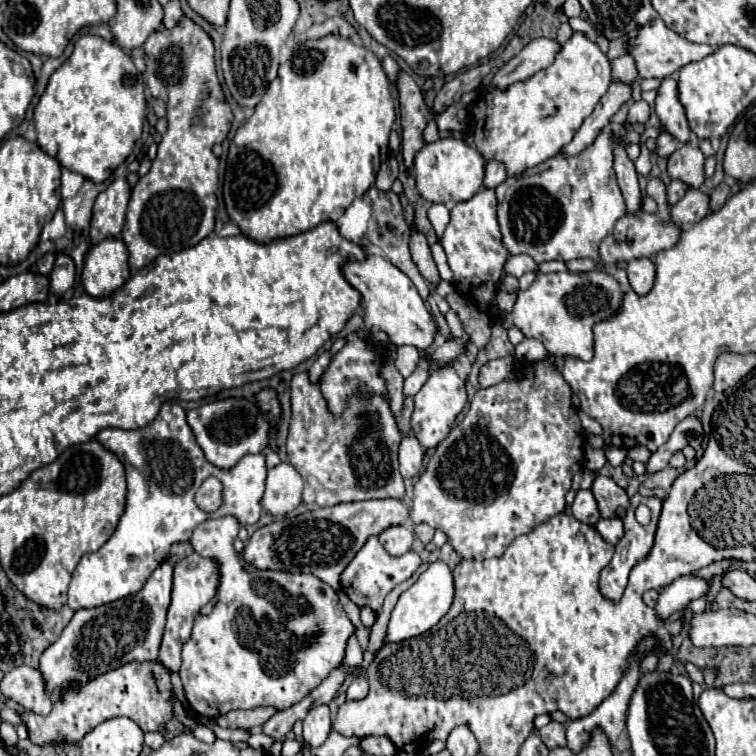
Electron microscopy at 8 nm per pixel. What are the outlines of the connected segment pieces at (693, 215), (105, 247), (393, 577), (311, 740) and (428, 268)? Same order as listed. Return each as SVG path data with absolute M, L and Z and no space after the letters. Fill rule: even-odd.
M695 189L695 191L687 191L685 197L671 207L671 219L675 223L679 223L679 227L687 229L695 223L699 223L709 211L709 195L703 189Z
M119 237L103 239L89 249L81 273L83 287L89 295L111 295L111 291L119 289L129 277L129 253Z
M369 537L367 543L357 551L357 555L353 557L353 561L345 567L345 571L341 573L341 589L347 593L347 597L359 605L359 607L371 607L373 611L381 611L383 601L387 597L387 593L401 581L409 579L417 567L421 565L421 559L417 553L407 551L405 555L389 555L385 551L385 547L377 541L377 537Z
M327 705L313 707L303 719L303 741L317 747L323 745L331 731L331 711Z
M411 225L411 231L409 231L409 249L411 249L411 257L413 257L415 265L417 265L417 269L427 279L427 283L431 285L431 289L435 289L439 285L441 277L439 277L437 265L433 261L429 243L427 243L425 235L415 225Z

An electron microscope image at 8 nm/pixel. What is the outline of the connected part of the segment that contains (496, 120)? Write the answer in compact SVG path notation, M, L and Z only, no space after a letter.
M573 33L573 37L561 47L561 51L555 55L555 61L547 69L541 69L523 83L511 85L507 91L489 91L475 101L475 105L471 107L471 131L475 135L477 151L487 161L497 159L505 163L509 175L521 175L525 169L531 169L555 157L557 153L561 153L565 145L571 143L581 123L593 113L601 95L607 91L609 81L611 81L609 59L583 33Z

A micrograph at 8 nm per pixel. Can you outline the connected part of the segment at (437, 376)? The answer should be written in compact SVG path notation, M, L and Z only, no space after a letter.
M451 363L437 367L431 371L429 379L421 387L421 391L415 395L415 409L411 415L411 429L415 431L419 443L425 449L437 447L451 431L451 425L455 423L457 415L463 411L467 403L467 393L465 393L465 381L457 375L455 367Z

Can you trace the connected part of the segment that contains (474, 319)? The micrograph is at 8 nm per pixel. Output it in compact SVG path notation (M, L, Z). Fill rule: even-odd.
M459 293L447 295L445 297L449 307L457 313L465 335L469 337L471 345L475 345L477 349L485 349L489 343L489 335L491 335L491 323L489 317L479 311L471 301L467 301L465 297L461 297Z

